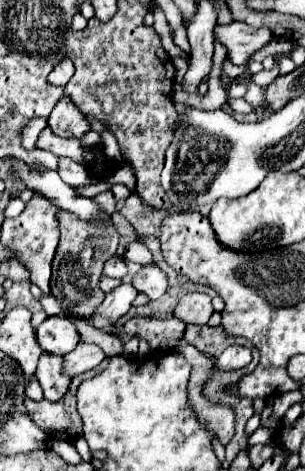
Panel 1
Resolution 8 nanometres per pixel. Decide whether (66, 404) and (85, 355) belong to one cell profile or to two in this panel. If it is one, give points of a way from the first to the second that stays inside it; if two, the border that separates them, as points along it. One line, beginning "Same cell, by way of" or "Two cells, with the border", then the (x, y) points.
Two cells, with the border (71, 379), (96, 368), (98, 365), (100, 365), (100, 363), (102, 362), (102, 360), (104, 360), (106, 356)

